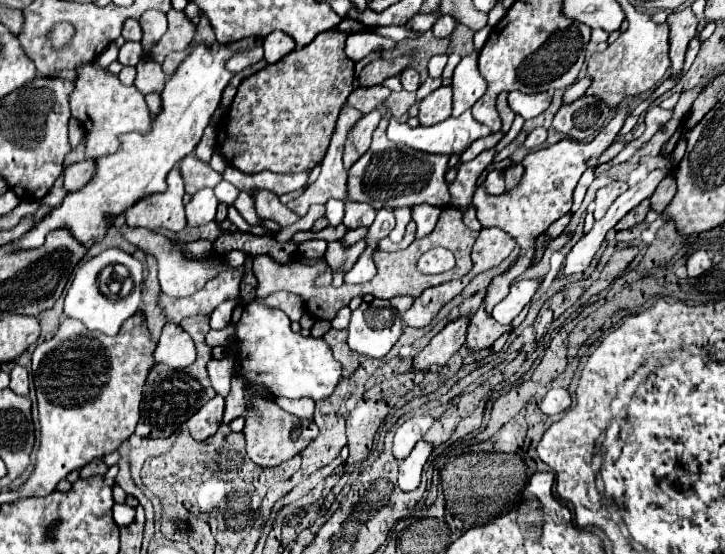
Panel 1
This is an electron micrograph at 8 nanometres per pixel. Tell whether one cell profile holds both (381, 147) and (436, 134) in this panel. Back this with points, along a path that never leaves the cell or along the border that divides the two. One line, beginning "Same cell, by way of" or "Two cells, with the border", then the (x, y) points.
Two cells, with the border (392, 116), (388, 118), (389, 124), (386, 134), (393, 143), (404, 145), (417, 151), (449, 156)

